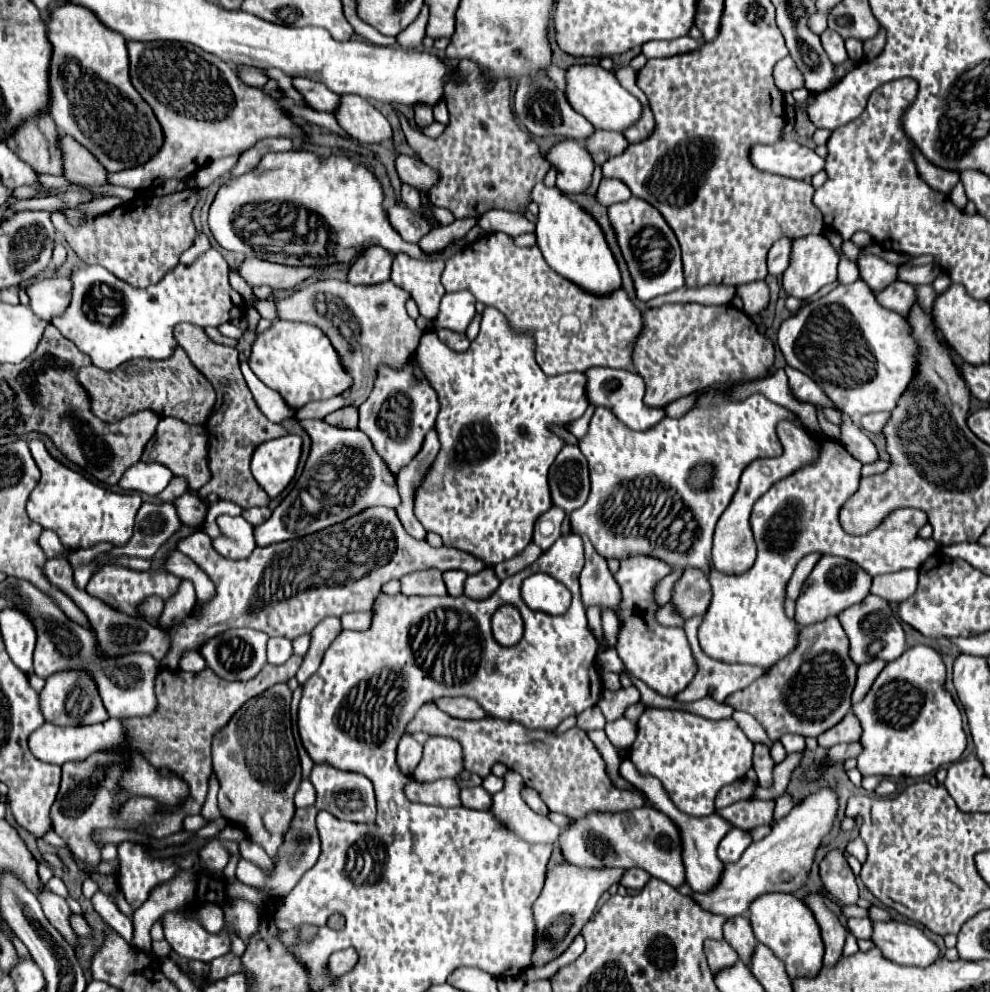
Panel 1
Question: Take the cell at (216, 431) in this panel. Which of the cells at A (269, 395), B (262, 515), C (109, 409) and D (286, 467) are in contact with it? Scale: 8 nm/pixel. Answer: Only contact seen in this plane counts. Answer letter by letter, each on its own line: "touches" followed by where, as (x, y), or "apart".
A: touches (254, 397)
B: touches (255, 506)
C: touches (204, 378)
D: touches (250, 463)

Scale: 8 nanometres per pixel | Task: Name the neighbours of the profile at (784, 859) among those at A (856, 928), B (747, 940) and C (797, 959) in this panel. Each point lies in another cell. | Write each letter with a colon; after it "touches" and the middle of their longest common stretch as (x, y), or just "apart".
A: apart
B: touches (737, 914)
C: touches (766, 894)

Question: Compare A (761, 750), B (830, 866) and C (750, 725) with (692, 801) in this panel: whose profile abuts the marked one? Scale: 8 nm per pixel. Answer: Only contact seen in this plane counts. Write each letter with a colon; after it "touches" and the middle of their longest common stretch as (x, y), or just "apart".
A: touches (752, 756)
B: apart
C: touches (742, 730)

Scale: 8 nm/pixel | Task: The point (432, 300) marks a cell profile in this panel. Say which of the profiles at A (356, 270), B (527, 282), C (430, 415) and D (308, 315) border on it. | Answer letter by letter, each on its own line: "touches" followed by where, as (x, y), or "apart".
A: touches (389, 267)
B: touches (441, 276)
C: apart
D: touches (400, 288)

